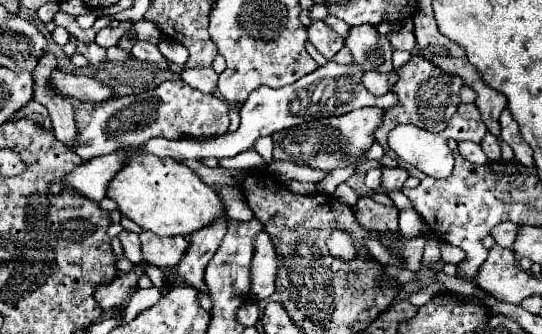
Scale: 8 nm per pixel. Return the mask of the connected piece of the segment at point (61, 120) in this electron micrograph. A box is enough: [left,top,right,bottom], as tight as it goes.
[33,52,79,148]

